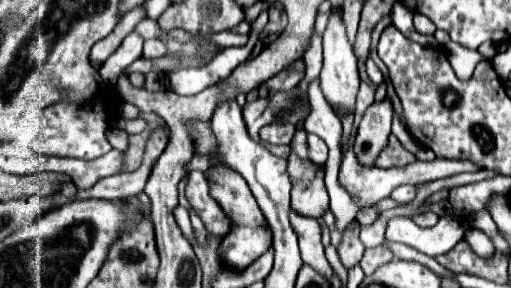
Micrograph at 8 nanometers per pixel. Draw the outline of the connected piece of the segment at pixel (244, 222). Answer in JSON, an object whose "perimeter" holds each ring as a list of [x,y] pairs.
{"perimeter":[[[219,165],[219,167],[209,169],[207,173],[209,173],[211,183],[213,183],[211,185],[211,195],[215,195],[215,199],[219,201],[219,205],[223,209],[227,209],[227,215],[231,215],[231,221],[233,221],[231,233],[225,235],[225,247],[223,247],[223,241],[221,241],[221,245],[217,249],[219,251],[219,257],[225,261],[225,267],[243,271],[257,257],[261,257],[269,249],[269,245],[271,245],[271,231],[267,229],[267,225],[263,225],[265,223],[265,217],[259,211],[259,207],[255,203],[255,197],[251,195],[245,179],[237,171],[233,171],[233,169],[225,167],[225,165],[223,167]]]}

